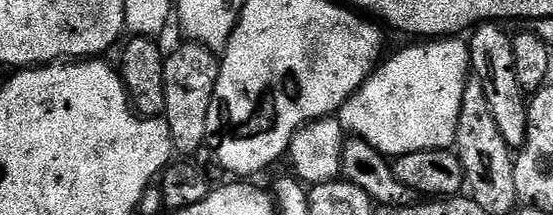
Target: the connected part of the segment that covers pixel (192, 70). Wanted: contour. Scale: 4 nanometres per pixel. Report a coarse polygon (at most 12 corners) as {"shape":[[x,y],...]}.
{"shape":[[205,45],[165,57],[173,148],[207,145],[207,111],[221,63]]}

